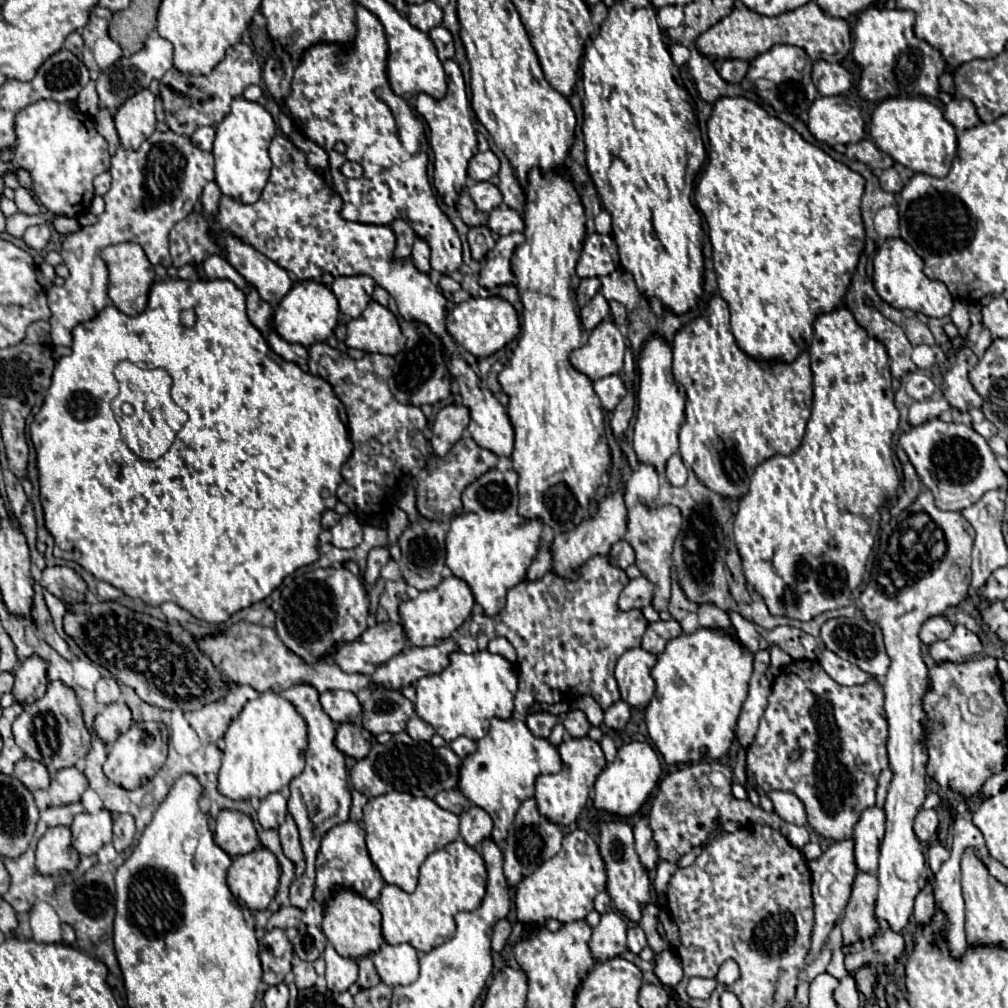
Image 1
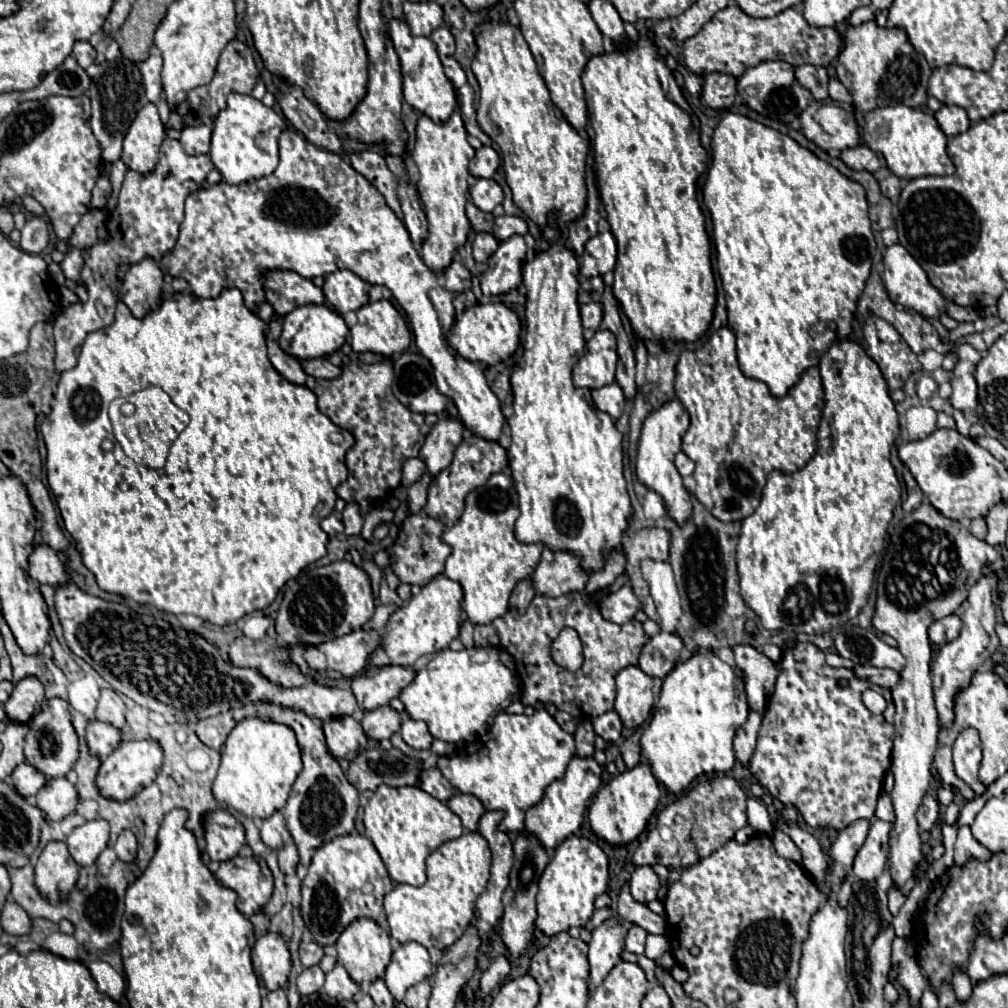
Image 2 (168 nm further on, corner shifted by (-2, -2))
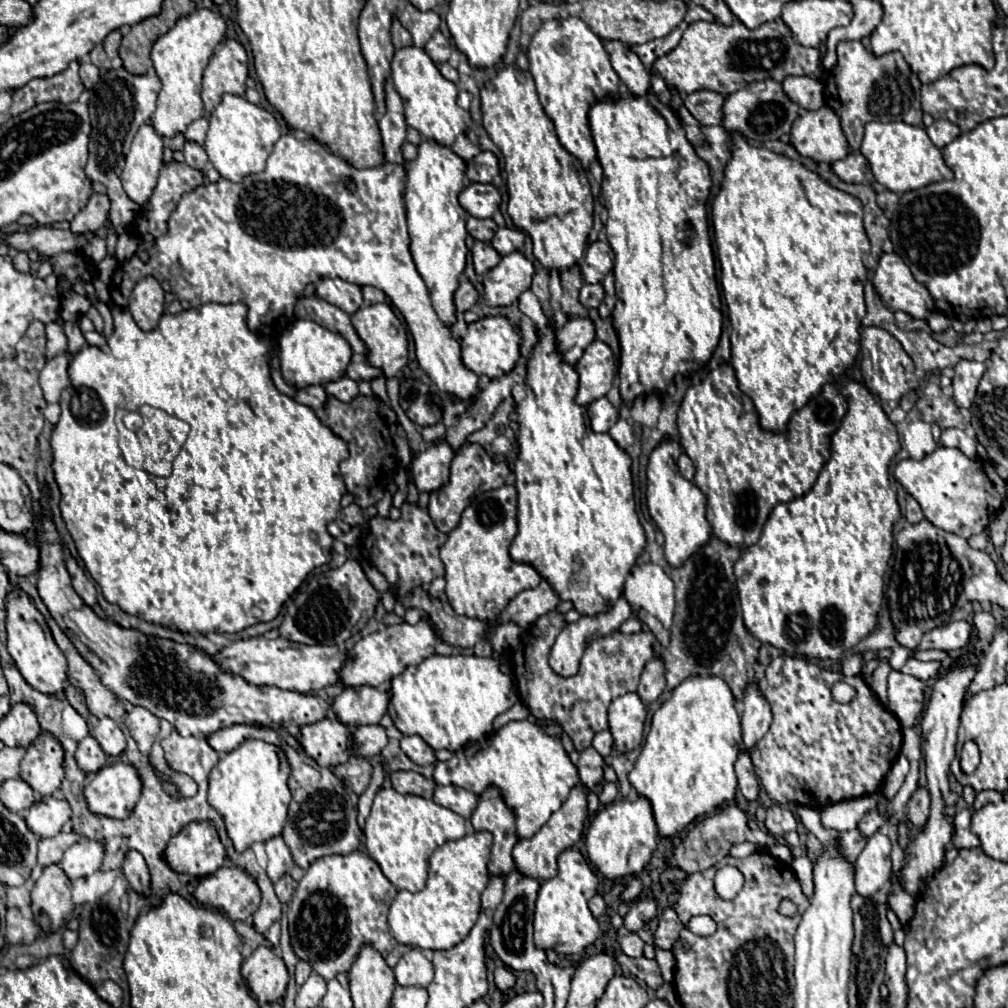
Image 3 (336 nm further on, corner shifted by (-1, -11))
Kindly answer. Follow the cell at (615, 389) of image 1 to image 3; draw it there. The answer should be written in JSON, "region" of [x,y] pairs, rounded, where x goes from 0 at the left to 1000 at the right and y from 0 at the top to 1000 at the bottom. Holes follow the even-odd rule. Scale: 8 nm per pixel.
{"region":[[[595,395],[583,403],[583,415],[589,429],[603,429],[613,417],[613,407],[605,401],[603,395]]]}

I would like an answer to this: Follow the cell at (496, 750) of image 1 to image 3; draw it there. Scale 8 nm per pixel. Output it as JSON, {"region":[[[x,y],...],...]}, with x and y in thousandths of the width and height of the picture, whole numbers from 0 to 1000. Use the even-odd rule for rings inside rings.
{"region":[[[516,714],[504,716],[500,722],[490,726],[482,742],[462,750],[460,744],[448,748],[442,756],[433,756],[431,764],[433,778],[450,778],[462,782],[470,788],[476,788],[486,778],[498,784],[500,796],[512,810],[512,821],[516,831],[528,831],[550,808],[558,796],[563,792],[565,784],[575,778],[573,764],[565,756],[558,736],[550,730],[544,730],[532,716]]]}

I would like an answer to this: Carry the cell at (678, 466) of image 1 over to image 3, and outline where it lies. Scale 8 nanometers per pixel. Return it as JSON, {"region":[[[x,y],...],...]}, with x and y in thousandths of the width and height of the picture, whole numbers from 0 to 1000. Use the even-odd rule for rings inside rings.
{"region":[[[681,448],[675,450],[675,454],[673,454],[673,464],[675,464],[675,468],[677,468],[677,472],[679,472],[681,476],[687,476],[690,464],[688,464],[688,460],[687,460],[687,456],[683,454]]]}

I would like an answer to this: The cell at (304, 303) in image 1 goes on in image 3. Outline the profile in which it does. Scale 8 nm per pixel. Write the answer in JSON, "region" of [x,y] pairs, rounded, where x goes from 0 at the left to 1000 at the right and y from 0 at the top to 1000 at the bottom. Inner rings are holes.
{"region":[[[294,317],[290,319],[278,333],[278,367],[284,381],[292,385],[304,385],[312,381],[325,381],[329,377],[337,377],[341,373],[345,361],[349,355],[347,341],[323,327],[321,323],[310,319],[310,317]]]}

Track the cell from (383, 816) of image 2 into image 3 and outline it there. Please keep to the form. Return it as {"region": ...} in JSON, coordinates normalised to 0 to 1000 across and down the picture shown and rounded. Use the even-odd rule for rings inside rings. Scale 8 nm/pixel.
{"region":[[[391,782],[373,786],[361,829],[365,825],[365,847],[377,859],[381,869],[395,881],[417,885],[425,873],[425,853],[429,845],[444,833],[456,833],[462,827],[462,813],[452,806],[411,788],[397,788]]]}

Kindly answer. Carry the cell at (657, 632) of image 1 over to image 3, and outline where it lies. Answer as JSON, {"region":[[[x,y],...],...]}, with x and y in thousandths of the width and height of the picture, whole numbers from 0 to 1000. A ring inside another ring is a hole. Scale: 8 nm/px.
{"region":[[[649,653],[641,659],[639,667],[637,667],[637,673],[635,673],[635,681],[633,681],[633,690],[639,694],[639,696],[649,696],[657,685],[661,681],[661,675],[659,675],[659,659],[655,653]]]}

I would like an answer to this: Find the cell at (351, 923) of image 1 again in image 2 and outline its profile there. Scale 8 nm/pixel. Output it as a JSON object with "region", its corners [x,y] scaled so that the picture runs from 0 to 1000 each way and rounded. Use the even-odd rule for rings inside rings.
{"region":[[[352,912],[350,916],[346,916],[346,920],[342,920],[342,924],[338,924],[334,936],[334,951],[336,955],[344,961],[344,965],[348,967],[350,973],[360,975],[360,973],[370,973],[374,969],[380,969],[382,959],[386,957],[388,951],[388,936],[386,936],[386,926],[370,912]]]}

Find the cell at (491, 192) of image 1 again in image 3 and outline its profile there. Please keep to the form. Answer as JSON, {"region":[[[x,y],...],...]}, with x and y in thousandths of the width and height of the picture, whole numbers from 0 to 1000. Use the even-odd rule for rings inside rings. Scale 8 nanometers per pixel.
{"region":[[[464,183],[456,194],[456,204],[472,216],[488,216],[496,204],[496,190],[488,183]]]}

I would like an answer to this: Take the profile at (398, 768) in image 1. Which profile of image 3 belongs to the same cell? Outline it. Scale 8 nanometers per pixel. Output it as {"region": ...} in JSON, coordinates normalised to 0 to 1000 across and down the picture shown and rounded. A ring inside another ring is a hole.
{"region":[[[347,750],[345,756],[335,758],[329,762],[329,766],[341,776],[347,778],[347,782],[357,790],[365,778],[367,778],[367,770],[369,770],[369,760],[363,752],[359,750]]]}

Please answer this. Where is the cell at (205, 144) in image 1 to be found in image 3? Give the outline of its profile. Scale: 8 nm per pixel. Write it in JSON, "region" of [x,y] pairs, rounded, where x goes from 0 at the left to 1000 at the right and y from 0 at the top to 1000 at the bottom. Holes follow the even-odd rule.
{"region":[[[185,141],[183,155],[185,155],[185,163],[194,169],[202,169],[202,165],[206,161],[206,153],[204,153],[202,145],[198,145],[194,141]]]}

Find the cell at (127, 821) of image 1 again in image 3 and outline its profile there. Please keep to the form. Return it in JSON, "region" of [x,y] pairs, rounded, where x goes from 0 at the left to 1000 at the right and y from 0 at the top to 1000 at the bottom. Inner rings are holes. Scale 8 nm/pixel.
{"region":[[[129,843],[125,847],[121,865],[125,869],[125,873],[129,875],[129,879],[141,887],[141,889],[149,889],[149,869],[147,869],[147,859],[141,851],[141,847],[137,847],[135,843]]]}

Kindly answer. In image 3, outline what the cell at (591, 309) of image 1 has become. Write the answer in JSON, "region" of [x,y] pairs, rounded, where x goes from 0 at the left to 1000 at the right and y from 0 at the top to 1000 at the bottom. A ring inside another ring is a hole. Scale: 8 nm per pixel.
{"region":[[[569,315],[569,317],[563,317],[560,325],[552,329],[552,343],[560,359],[569,363],[589,335],[591,335],[591,329],[585,315]]]}

